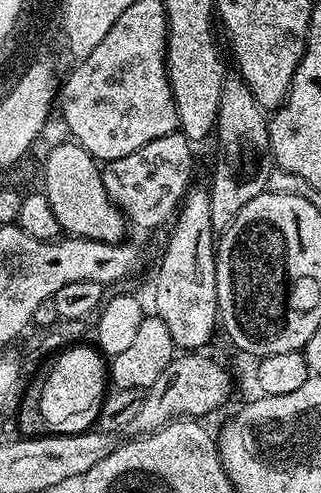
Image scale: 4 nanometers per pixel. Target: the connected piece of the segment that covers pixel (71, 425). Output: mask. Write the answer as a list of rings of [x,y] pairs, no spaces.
[[[88,345],[71,347],[60,355],[56,354],[54,360],[45,389],[41,389],[41,417],[45,417],[52,432],[61,435],[77,435],[94,428],[109,387],[109,371],[104,356],[94,346]]]

